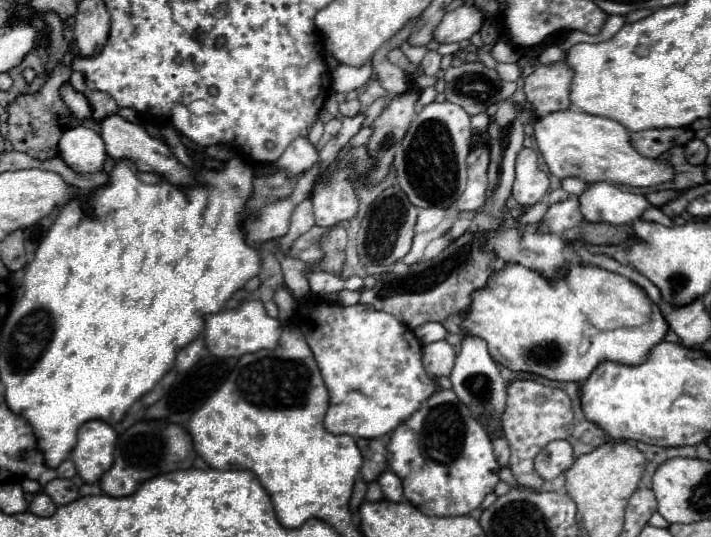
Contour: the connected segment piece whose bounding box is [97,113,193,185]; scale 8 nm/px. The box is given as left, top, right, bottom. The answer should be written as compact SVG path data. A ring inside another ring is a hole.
M115 113L103 117L97 123L101 127L101 133L99 135L103 137L103 143L105 143L105 149L107 149L107 155L109 157L113 157L113 159L131 159L137 165L139 171L151 171L151 173L165 175L175 185L191 185L193 183L193 171L187 169L187 167L183 167L173 157L171 149L163 141L151 137L141 125L129 123L129 121L125 121L123 117L119 117Z

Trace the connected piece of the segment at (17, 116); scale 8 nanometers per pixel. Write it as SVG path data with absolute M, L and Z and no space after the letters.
M57 65L37 95L21 95L9 105L9 141L15 151L23 151L35 159L51 159L57 157L57 141L61 133L67 129L71 113L59 97L59 87L71 77L71 69L65 65Z

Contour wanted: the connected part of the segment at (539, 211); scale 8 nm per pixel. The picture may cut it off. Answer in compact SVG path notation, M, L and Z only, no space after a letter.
M541 201L541 203L535 203L533 207L529 207L527 211L525 211L525 215L521 217L521 221L519 221L519 229L523 231L527 225L531 225L531 223L539 223L541 219L543 219L543 215L545 215L545 211L549 209L549 203L547 201Z

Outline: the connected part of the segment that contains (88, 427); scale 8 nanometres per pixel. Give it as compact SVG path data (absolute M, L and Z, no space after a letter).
M101 419L87 421L79 427L79 439L71 451L71 459L83 481L97 483L99 477L111 467L115 439L115 429Z

